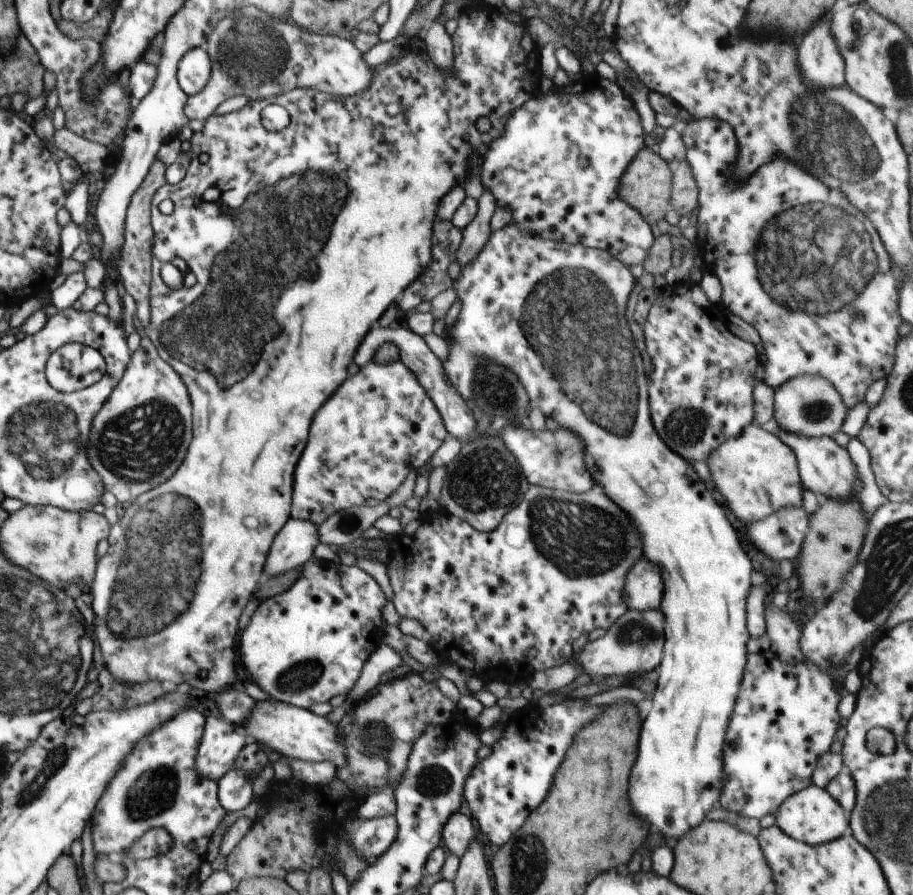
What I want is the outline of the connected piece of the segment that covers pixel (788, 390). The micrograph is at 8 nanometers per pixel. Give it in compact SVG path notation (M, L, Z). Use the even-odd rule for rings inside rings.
M808 373L791 378L775 390L773 411L780 429L803 437L833 437L841 430L848 412L842 395L831 382Z

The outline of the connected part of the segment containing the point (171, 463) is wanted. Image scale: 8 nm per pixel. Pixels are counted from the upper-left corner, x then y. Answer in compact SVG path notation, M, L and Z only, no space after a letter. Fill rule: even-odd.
M147 336L141 338L139 348L131 353L122 380L93 418L89 440L90 446L86 448L86 452L90 466L103 478L105 490L112 492L119 504L123 505L129 505L140 494L166 482L166 478L170 478L170 474L174 474L186 458L186 450L192 442L190 395L180 375L160 358L156 347Z

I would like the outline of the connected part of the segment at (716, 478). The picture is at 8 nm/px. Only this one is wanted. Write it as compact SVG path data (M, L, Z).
M756 423L748 425L736 438L729 438L713 450L706 464L716 490L725 500L724 504L730 508L738 520L744 520L747 526L787 507L803 508L805 487L799 475L798 461L794 451L778 436L761 429Z

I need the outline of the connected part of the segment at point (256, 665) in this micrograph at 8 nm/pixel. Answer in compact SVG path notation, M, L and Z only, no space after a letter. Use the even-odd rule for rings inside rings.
M320 560L317 563L306 562L295 583L288 590L260 602L252 618L250 618L250 623L247 625L247 628L240 631L240 636L238 637L238 654L241 670L245 678L257 684L276 701L282 701L303 709L312 708L313 703L320 704L322 702L327 706L334 704L340 701L346 694L350 693L353 683L357 681L363 666L368 660L369 651L381 641L381 632L384 630L386 624L382 619L382 608L386 606L387 602L386 595L382 588L380 588L378 582L359 566L347 566L333 562L325 563Z

